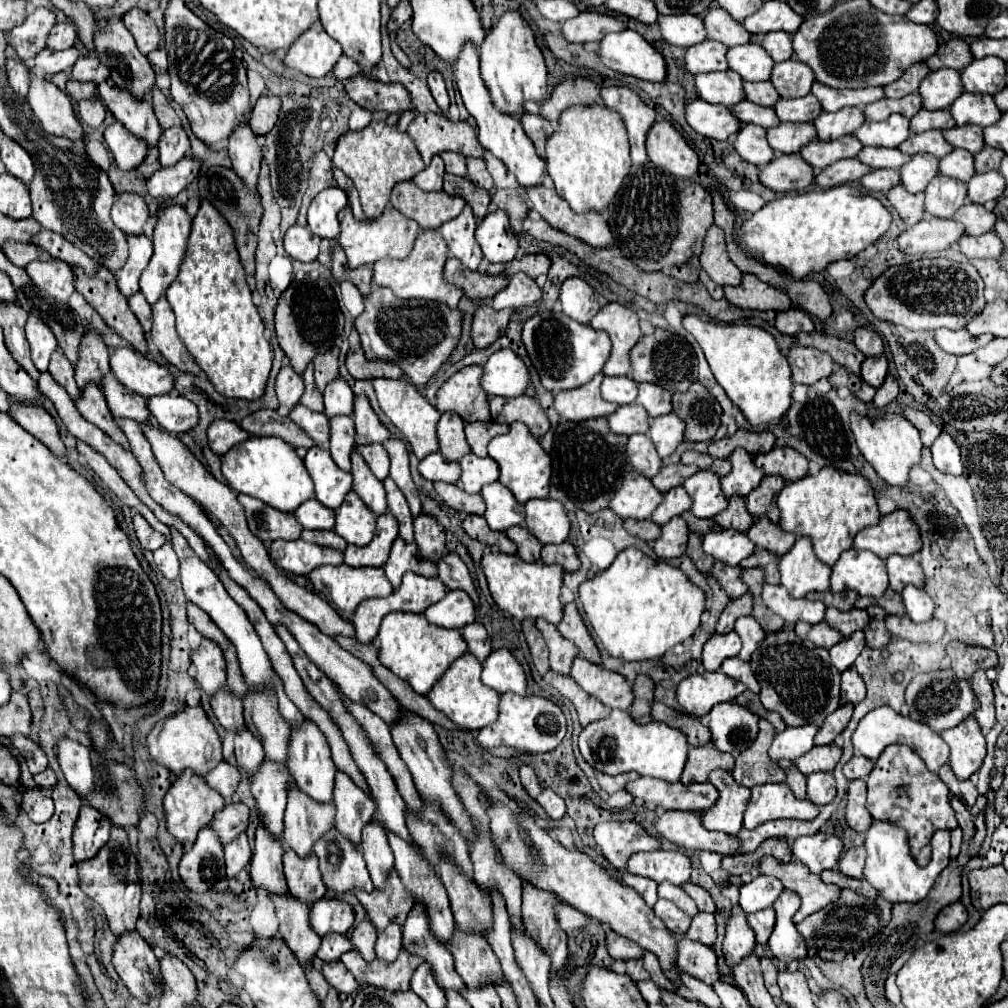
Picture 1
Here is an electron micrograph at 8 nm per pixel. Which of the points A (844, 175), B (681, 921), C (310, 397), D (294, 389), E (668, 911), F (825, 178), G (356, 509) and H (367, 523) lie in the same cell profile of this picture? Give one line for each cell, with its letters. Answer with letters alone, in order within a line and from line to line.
A F
B E
C
D
G H

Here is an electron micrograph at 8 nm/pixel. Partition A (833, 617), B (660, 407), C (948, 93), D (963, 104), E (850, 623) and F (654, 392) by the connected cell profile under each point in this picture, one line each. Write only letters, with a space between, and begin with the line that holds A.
A E
B F
C
D

